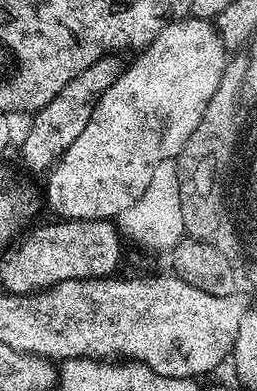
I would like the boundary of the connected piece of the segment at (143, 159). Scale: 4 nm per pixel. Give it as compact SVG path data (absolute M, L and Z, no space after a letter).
M192 16L181 21L170 20L151 40L150 45L136 56L139 58L114 78L112 85L96 101L85 131L77 136L63 157L54 164L47 177L51 177L47 185L45 181L45 205L56 213L56 218L69 221L111 221L129 211L129 207L133 207L133 203L145 195L145 187L149 187L149 179L153 179L155 170L151 165L153 131L155 127L161 127L161 115L169 115L169 109L175 109L175 91L179 91L179 59L191 57L191 53L221 51L224 47L223 43L217 43L218 37L212 22Z

